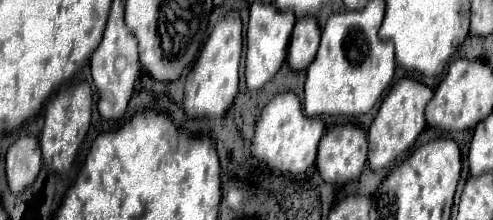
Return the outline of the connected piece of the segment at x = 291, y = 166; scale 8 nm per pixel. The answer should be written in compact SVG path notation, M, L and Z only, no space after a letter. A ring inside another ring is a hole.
M280 93L258 115L252 139L252 155L272 169L298 175L304 173L316 161L316 149L322 135L324 123L320 119L308 119L304 115L298 95Z

